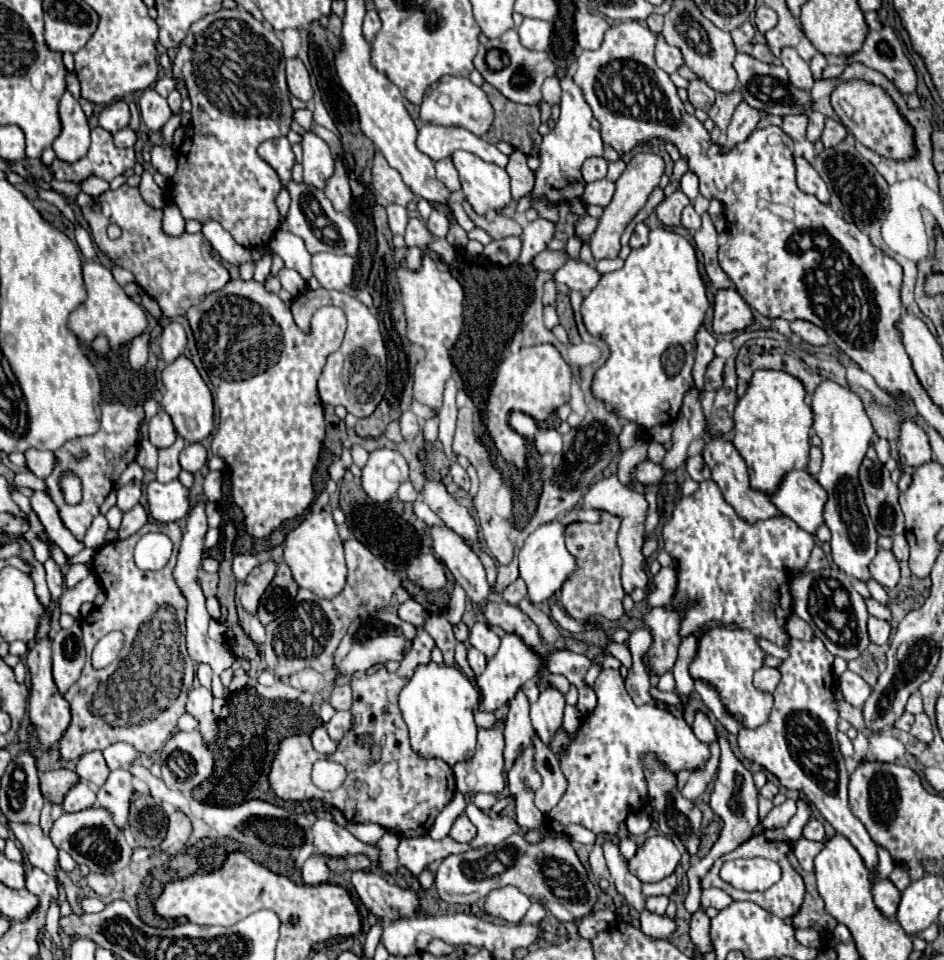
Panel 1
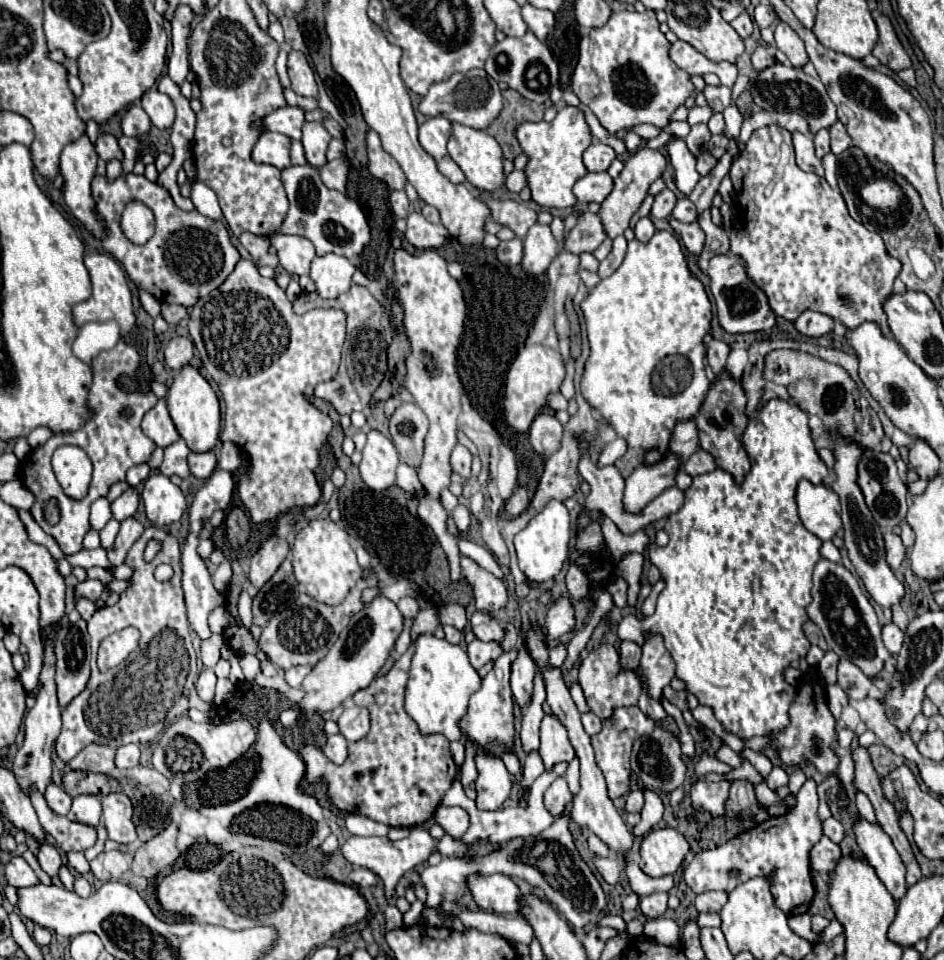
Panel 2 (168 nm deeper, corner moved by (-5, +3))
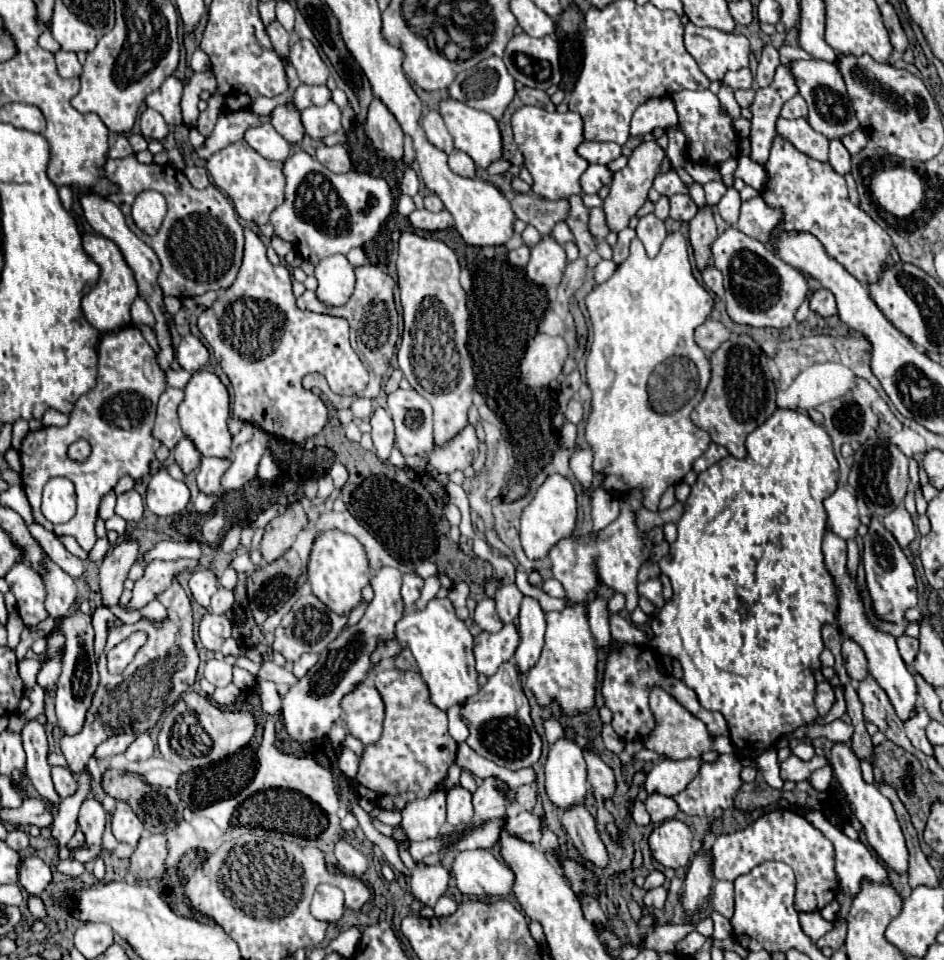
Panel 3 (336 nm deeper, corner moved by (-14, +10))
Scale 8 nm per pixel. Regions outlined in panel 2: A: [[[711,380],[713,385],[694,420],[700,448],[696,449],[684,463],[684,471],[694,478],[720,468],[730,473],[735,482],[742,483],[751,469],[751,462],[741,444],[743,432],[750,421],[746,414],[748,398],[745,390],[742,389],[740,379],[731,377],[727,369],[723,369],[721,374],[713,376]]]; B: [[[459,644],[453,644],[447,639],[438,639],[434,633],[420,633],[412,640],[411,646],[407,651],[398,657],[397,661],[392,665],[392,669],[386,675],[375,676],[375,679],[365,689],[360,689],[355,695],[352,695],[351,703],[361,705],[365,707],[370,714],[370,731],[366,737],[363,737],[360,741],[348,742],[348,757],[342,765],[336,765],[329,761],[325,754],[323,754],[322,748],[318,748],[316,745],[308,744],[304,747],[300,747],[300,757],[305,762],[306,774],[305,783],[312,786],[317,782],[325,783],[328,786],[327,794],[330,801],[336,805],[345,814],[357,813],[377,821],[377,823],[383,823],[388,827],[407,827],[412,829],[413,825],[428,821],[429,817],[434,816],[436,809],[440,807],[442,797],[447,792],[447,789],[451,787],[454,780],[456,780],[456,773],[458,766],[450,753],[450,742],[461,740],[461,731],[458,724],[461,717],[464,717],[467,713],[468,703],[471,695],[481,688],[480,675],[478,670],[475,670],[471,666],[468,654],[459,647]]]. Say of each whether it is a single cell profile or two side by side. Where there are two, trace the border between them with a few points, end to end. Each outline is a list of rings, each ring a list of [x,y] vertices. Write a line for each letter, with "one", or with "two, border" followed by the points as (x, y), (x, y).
A: two, border (700, 448), (709, 453), (717, 467)
B: two, border (411, 644), (413, 654), (403, 697), (404, 708), (423, 732), (440, 732), (450, 741)

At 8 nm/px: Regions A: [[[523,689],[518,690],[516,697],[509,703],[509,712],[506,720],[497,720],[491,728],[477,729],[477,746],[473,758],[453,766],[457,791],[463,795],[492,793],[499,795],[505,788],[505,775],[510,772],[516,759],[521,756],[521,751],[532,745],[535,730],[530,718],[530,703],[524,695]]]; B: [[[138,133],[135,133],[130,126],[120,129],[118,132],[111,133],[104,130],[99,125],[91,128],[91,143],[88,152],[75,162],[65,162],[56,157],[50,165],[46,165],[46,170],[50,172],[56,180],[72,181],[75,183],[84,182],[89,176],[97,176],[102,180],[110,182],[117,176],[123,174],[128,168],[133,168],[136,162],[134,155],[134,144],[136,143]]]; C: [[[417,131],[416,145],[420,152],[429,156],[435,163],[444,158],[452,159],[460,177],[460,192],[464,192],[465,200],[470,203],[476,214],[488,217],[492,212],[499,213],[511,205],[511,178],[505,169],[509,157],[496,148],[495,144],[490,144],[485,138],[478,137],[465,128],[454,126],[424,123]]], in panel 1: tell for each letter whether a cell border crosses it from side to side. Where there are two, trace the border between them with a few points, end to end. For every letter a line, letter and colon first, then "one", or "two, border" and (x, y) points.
A: two, border (505, 720), (503, 732), (504, 747), (502, 750), (502, 770), (504, 775)
B: two, border (113, 133), (112, 140), (116, 146), (132, 147)
C: two, border (451, 157), (454, 151), (463, 149), (474, 153), (481, 159), (504, 168)

